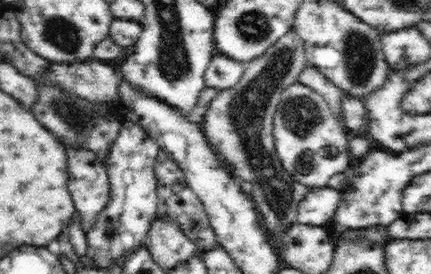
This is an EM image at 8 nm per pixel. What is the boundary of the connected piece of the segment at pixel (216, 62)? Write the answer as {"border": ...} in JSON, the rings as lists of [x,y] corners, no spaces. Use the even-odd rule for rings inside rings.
{"border":[[[218,54],[211,59],[207,70],[203,73],[207,87],[222,90],[234,87],[245,70],[245,64],[231,56]]]}

